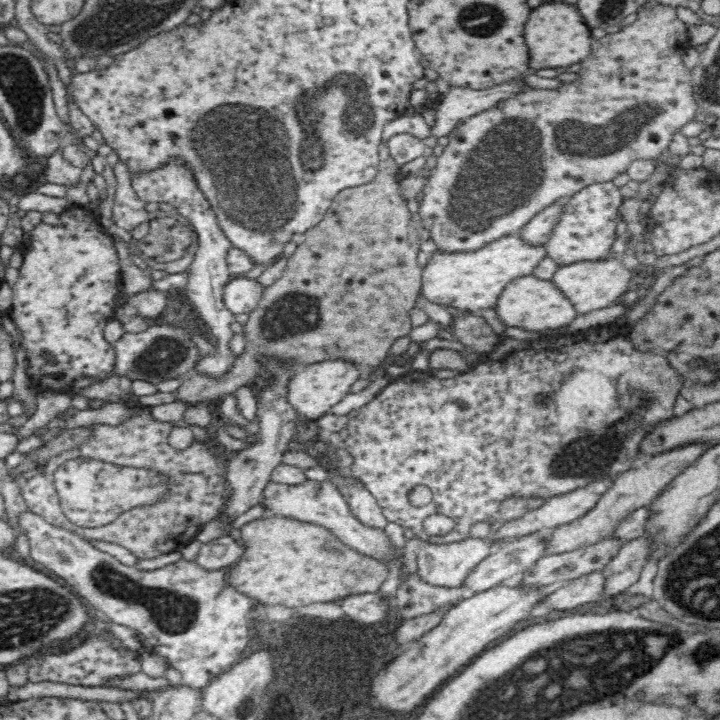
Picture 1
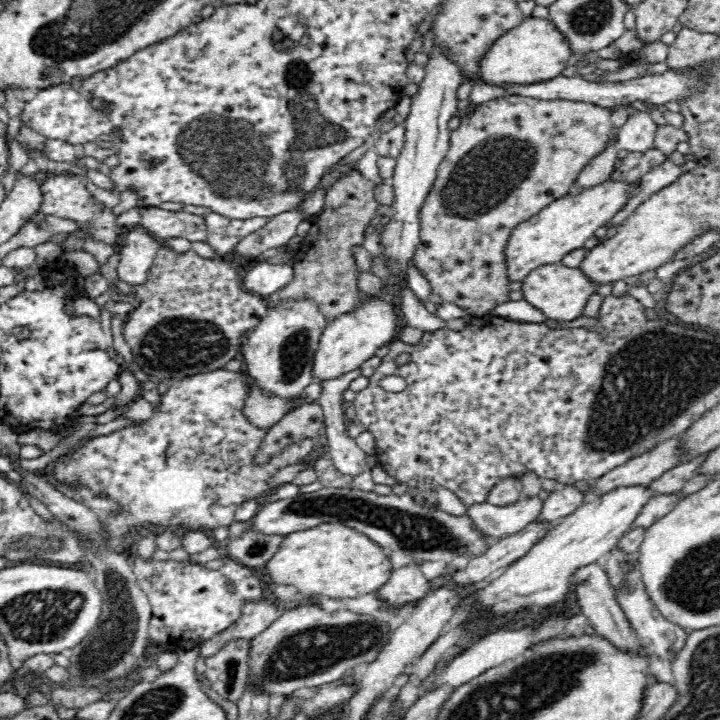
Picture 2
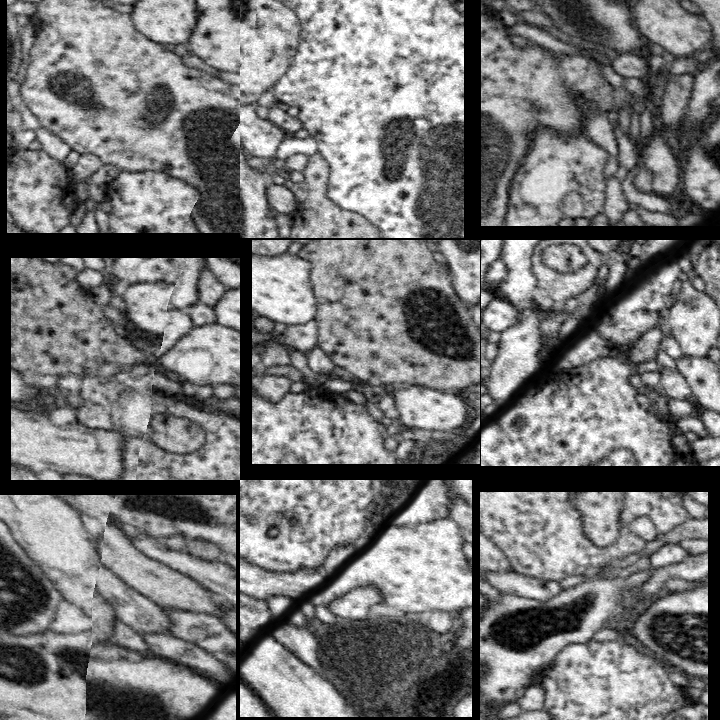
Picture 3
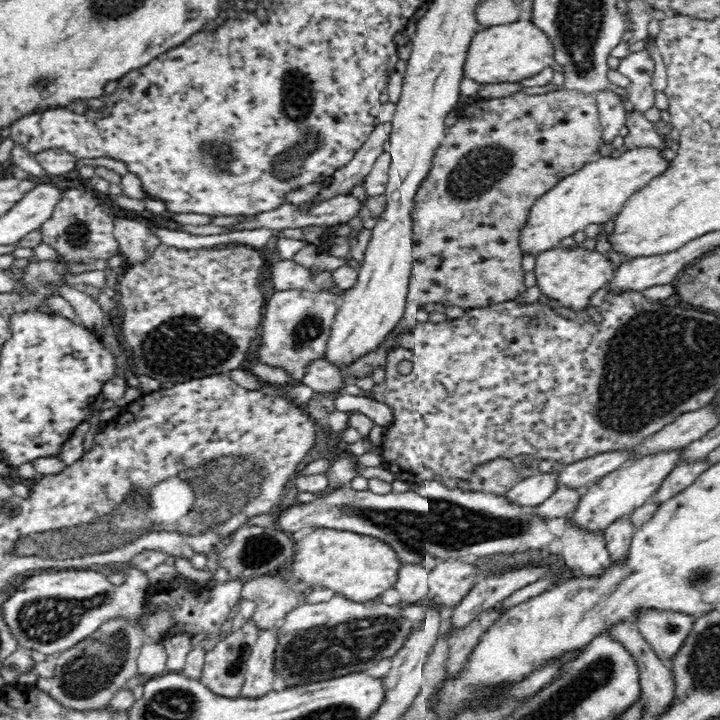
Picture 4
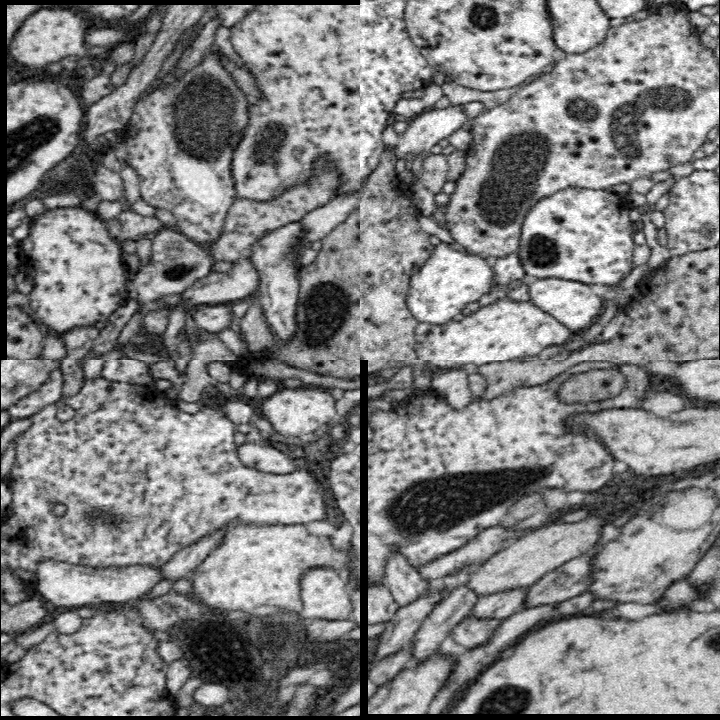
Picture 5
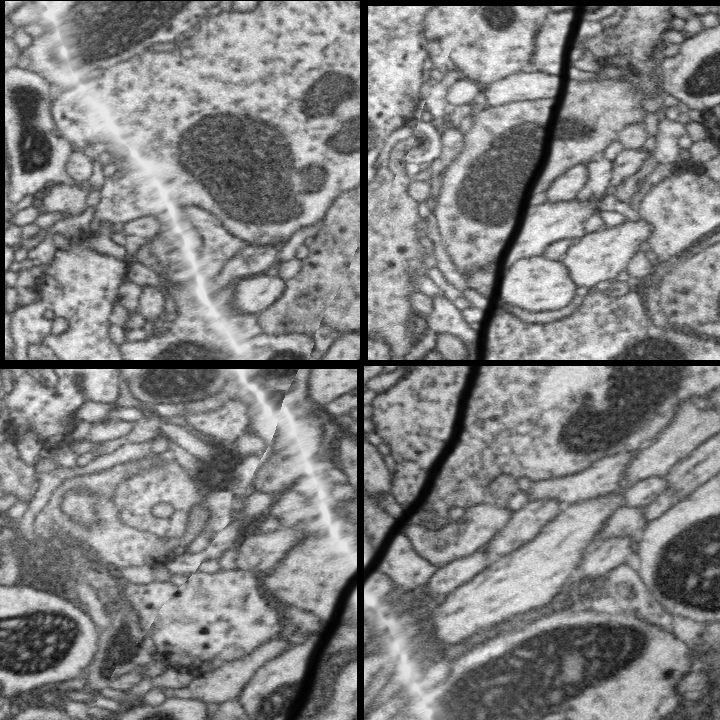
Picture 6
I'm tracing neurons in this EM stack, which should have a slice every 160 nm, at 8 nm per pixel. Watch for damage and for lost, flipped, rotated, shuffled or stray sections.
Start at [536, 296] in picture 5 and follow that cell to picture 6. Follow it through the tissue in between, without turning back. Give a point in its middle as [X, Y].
[600, 256]

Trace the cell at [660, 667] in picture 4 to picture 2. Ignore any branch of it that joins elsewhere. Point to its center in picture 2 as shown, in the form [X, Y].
[598, 598]

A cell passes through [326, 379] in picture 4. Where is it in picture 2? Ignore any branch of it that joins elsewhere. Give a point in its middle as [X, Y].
[348, 457]

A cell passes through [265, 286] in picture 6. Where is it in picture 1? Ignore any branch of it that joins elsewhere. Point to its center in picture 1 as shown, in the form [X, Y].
[242, 296]

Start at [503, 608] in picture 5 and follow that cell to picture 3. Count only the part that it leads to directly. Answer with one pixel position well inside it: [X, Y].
[210, 635]

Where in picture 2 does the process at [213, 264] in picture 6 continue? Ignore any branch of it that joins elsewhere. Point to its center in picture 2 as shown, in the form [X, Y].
[223, 234]

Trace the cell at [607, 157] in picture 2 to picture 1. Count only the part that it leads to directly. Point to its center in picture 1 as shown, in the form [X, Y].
[537, 233]

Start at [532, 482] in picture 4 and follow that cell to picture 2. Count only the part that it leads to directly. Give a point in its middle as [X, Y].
[496, 522]

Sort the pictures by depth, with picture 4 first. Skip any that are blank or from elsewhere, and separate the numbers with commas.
4, 2, 6, 1, 3, 5

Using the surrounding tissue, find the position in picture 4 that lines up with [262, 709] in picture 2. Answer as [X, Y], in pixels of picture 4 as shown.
[263, 718]

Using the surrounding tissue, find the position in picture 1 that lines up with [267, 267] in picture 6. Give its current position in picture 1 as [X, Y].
[260, 260]

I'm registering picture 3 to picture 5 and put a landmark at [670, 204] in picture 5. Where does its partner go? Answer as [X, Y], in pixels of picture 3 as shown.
[62, 187]

